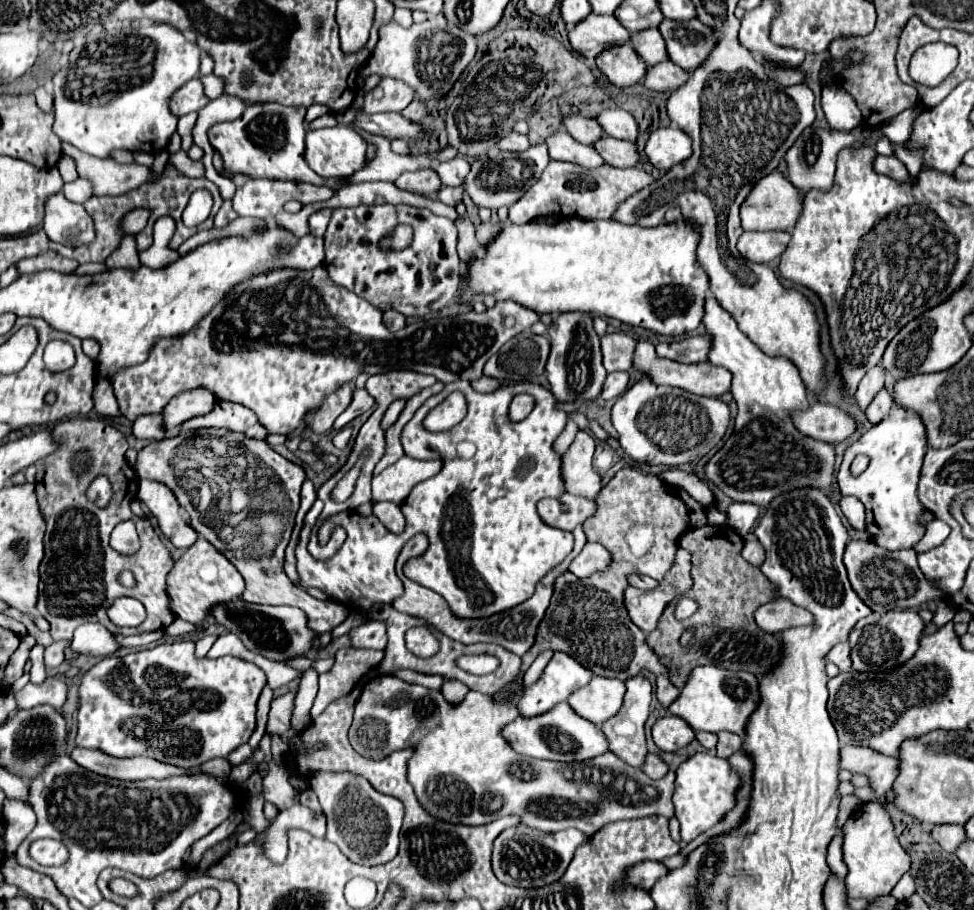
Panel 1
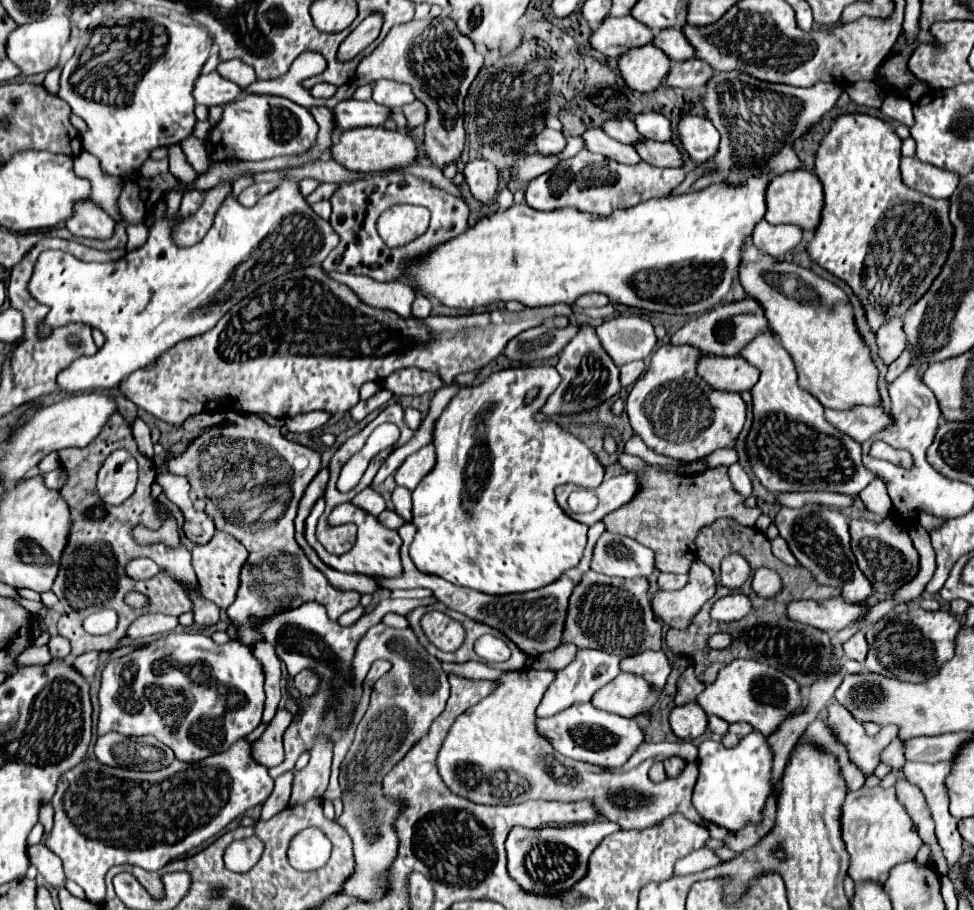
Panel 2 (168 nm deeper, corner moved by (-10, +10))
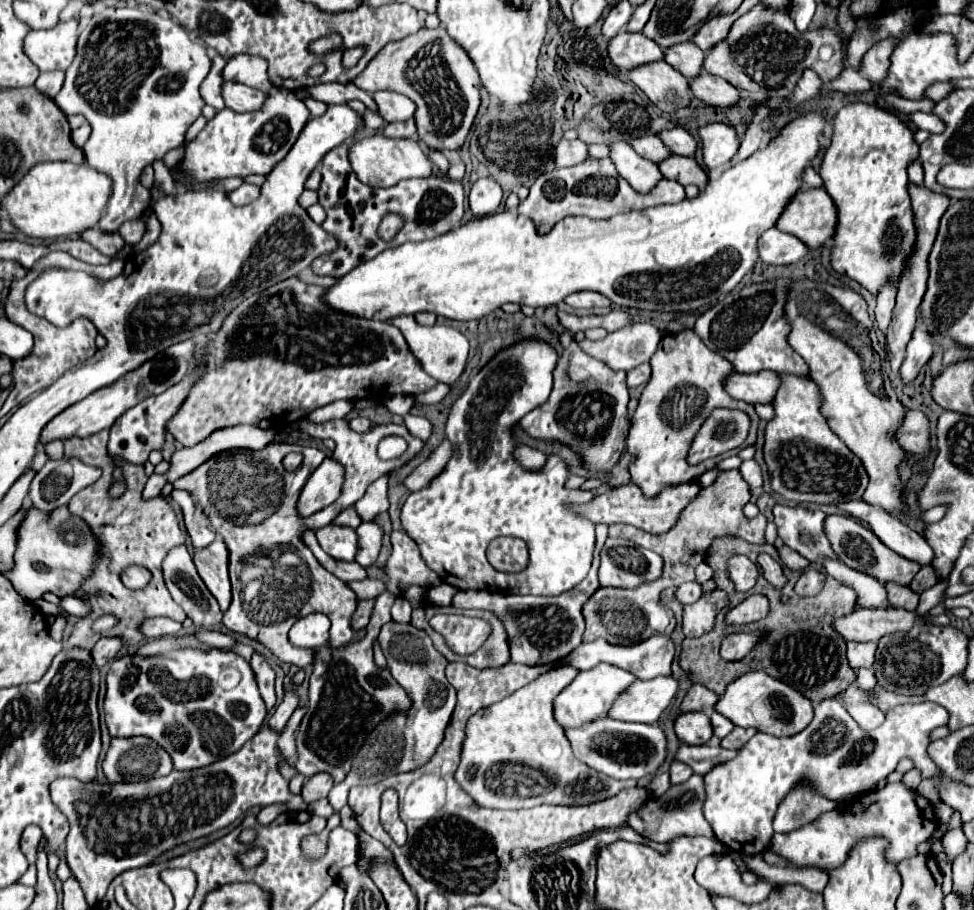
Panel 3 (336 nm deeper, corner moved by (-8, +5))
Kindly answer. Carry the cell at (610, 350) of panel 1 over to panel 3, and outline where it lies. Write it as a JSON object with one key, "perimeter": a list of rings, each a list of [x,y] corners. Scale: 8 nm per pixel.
{"perimeter":[[[642,322],[614,330],[606,338],[596,342],[582,338],[578,340],[578,346],[596,360],[608,364],[612,370],[628,372],[652,358],[660,344],[660,338],[662,332],[658,328]]]}

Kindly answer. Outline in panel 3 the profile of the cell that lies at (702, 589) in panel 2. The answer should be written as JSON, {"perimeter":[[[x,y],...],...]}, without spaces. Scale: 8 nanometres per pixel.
{"perimeter":[[[716,588],[704,592],[702,598],[682,610],[682,632],[686,638],[700,638],[704,632],[712,630],[718,610],[728,606],[728,596],[724,590]]]}

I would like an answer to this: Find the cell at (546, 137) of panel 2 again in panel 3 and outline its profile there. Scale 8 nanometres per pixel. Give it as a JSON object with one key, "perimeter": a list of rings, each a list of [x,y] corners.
{"perimeter":[[[560,140],[554,148],[554,164],[556,166],[574,166],[574,164],[580,164],[588,158],[588,152],[586,152],[586,144],[580,142],[580,140]]]}

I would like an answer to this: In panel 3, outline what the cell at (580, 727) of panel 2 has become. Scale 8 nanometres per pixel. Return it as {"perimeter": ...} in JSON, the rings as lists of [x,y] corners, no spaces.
{"perimeter":[[[598,718],[578,728],[564,728],[566,738],[574,750],[574,756],[586,766],[608,774],[616,780],[640,780],[656,772],[666,758],[666,736],[658,724],[630,724],[612,718]]]}

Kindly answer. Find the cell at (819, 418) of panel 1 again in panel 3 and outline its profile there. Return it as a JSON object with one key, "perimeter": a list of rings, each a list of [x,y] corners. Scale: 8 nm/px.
{"perimeter":[[[906,410],[906,418],[902,418],[902,426],[898,428],[898,446],[916,454],[930,446],[928,418],[920,410]]]}

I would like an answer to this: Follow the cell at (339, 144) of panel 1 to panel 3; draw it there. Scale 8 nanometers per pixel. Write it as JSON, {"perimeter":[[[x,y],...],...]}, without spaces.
{"perimeter":[[[384,134],[354,142],[354,146],[350,146],[350,164],[360,182],[378,188],[394,186],[396,182],[406,178],[428,178],[432,174],[432,164],[416,140],[396,140],[386,138]]]}

